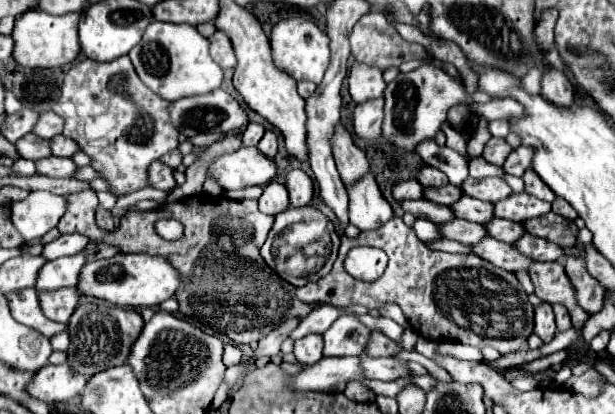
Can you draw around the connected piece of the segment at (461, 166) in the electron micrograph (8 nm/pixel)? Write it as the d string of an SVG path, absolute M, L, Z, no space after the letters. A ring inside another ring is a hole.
M435 141L419 143L417 155L431 167L437 167L449 177L451 185L461 185L467 177L467 159L449 147L439 147Z

